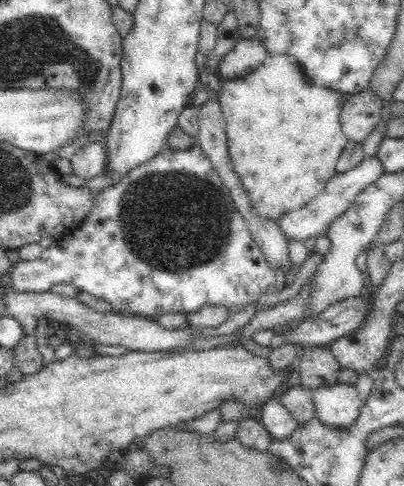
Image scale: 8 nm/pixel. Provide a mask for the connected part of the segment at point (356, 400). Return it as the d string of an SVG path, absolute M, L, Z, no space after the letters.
M336 382L312 389L316 417L322 423L348 427L358 417L362 400L355 385Z

